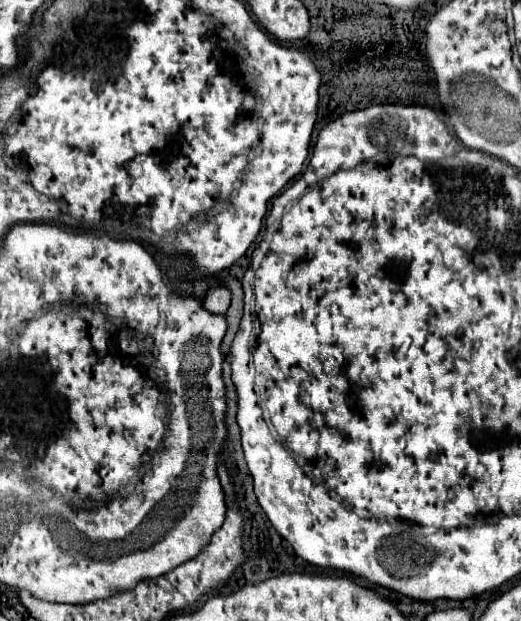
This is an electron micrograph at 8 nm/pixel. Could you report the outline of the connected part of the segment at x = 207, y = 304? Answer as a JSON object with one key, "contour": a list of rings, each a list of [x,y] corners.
{"contour":[[[223,286],[207,292],[207,296],[205,296],[205,300],[203,300],[203,308],[205,308],[207,312],[211,312],[211,314],[221,314],[221,316],[227,312],[229,304],[231,304],[231,292],[229,292],[227,288],[223,288]]]}

